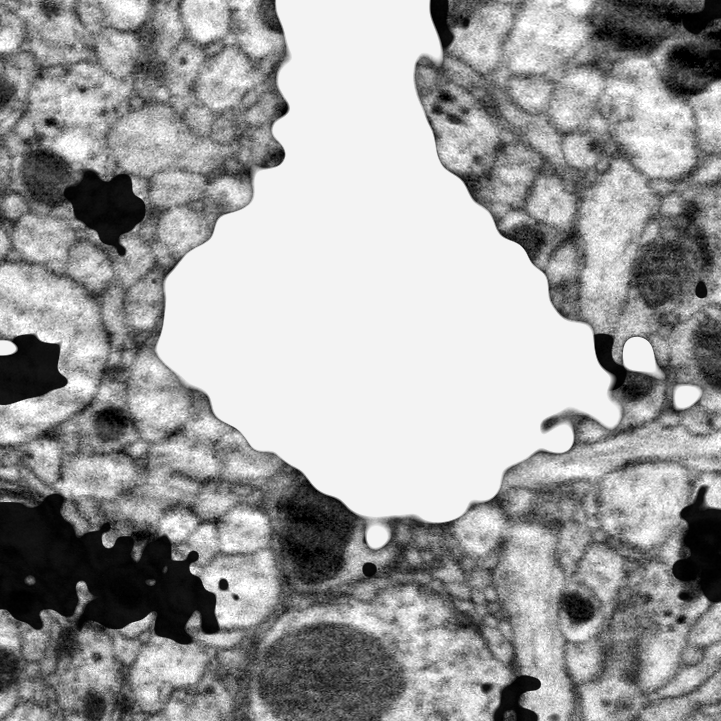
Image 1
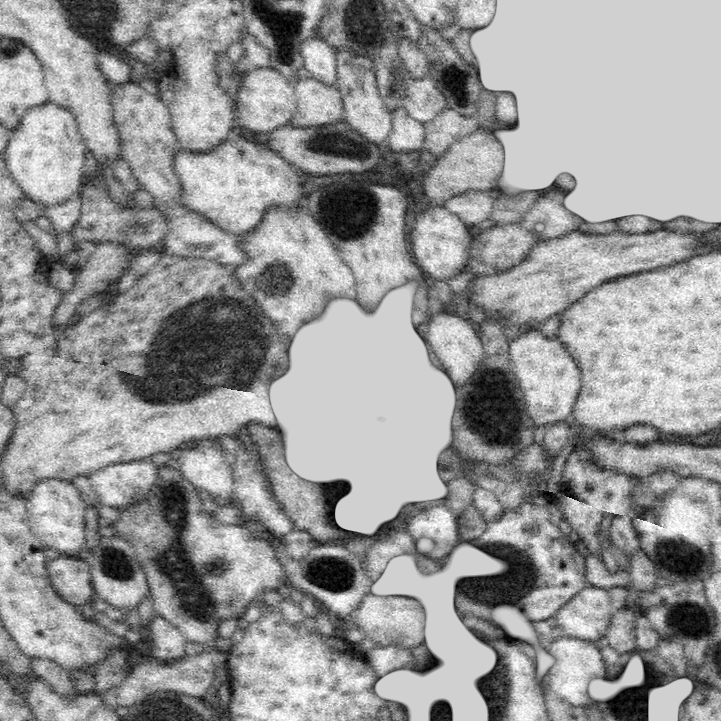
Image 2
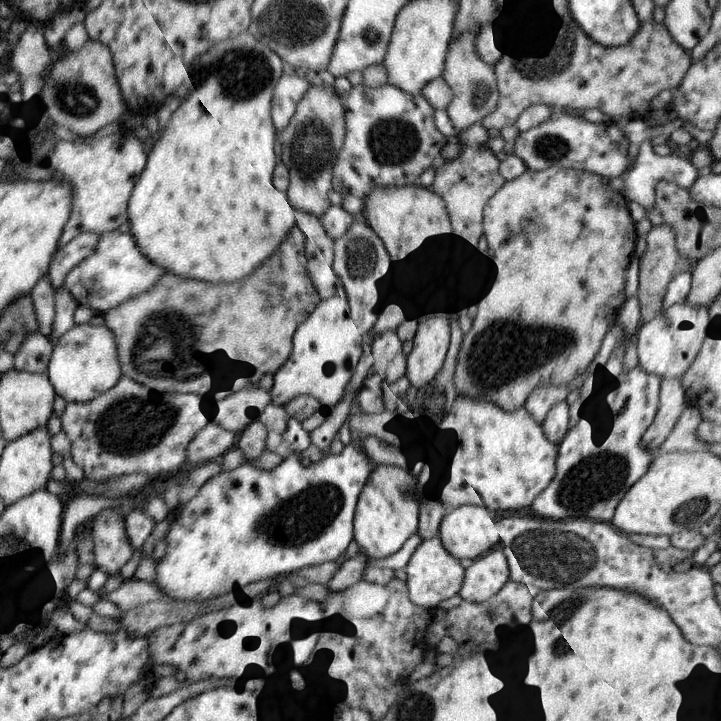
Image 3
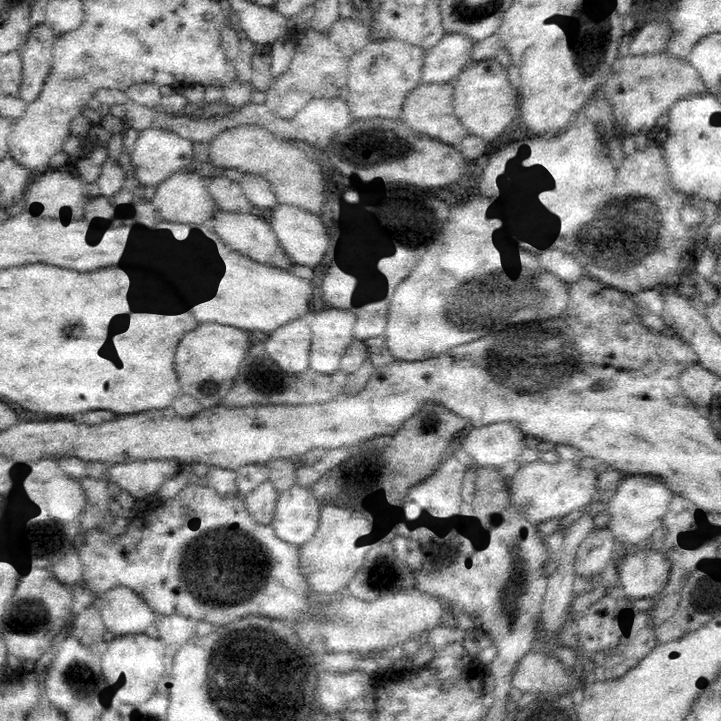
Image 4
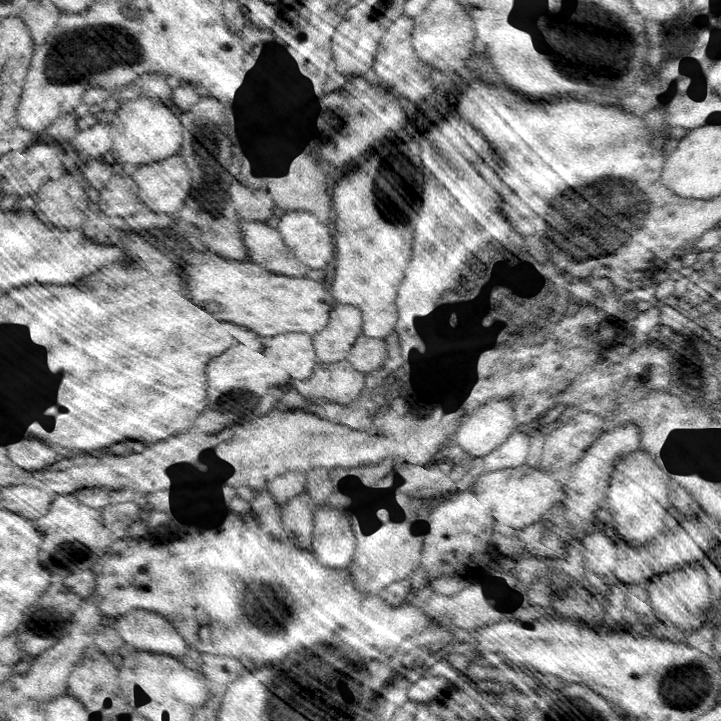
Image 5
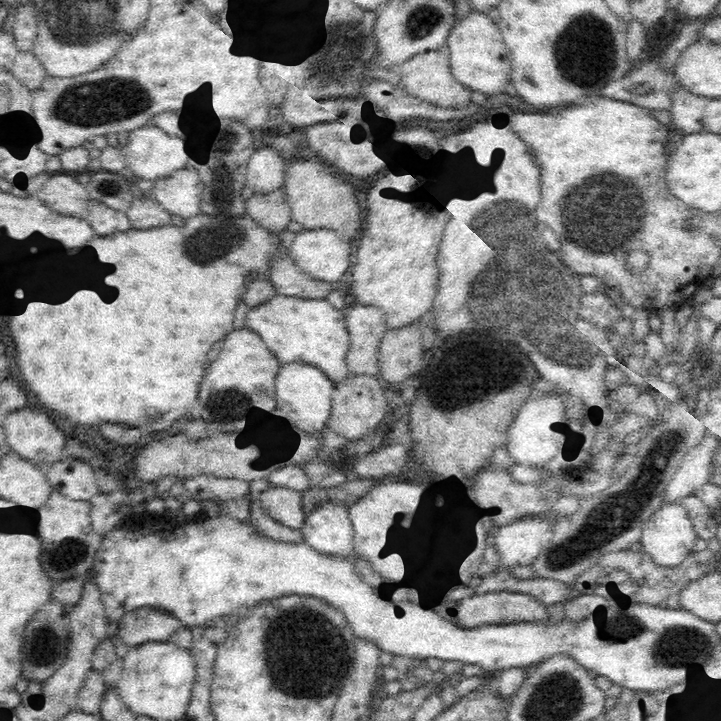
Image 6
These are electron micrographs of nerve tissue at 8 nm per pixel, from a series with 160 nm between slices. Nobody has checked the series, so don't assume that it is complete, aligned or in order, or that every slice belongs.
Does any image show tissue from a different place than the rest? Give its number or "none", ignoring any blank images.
3

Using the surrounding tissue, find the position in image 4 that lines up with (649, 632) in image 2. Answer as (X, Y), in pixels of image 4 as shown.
(66, 624)

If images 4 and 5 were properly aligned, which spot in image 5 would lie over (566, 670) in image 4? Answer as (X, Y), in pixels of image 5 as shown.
(615, 715)

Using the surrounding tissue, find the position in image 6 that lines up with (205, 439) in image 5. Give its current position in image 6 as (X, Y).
(189, 438)

